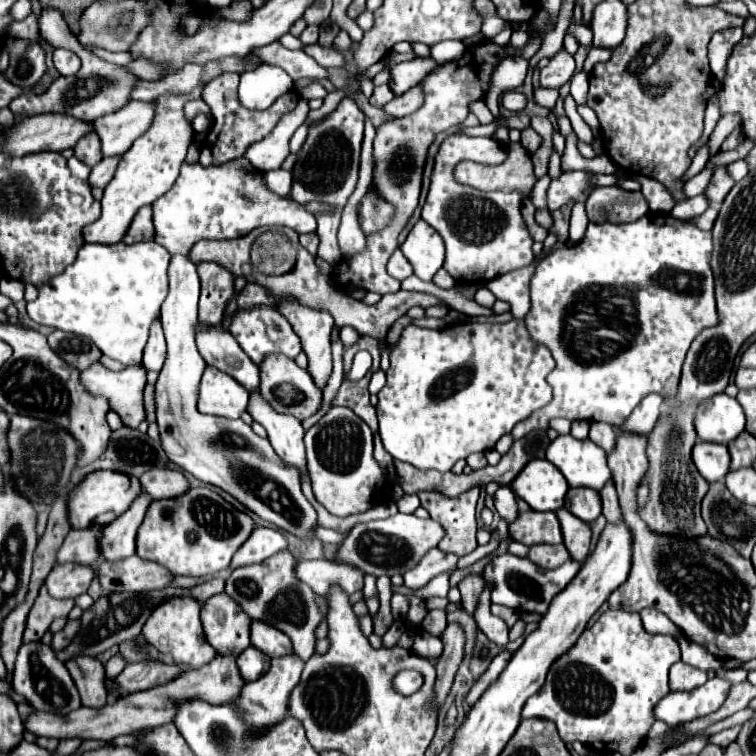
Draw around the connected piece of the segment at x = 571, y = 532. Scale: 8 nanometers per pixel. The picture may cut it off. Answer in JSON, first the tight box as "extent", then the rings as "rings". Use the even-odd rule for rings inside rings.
{"extent":[556,509,590,563],"rings":[[[560,509],[556,513],[556,517],[558,517],[560,527],[562,527],[566,549],[570,551],[574,561],[582,563],[590,553],[590,527],[586,523],[582,523],[582,519],[574,517],[566,509]]]}

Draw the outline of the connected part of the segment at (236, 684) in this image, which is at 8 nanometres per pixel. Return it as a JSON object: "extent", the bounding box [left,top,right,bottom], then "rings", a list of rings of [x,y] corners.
{"extent":[26,655,246,741],"rings":[[[218,655],[206,667],[188,669],[182,675],[178,675],[176,679],[172,679],[170,683],[162,685],[162,687],[154,687],[154,689],[146,689],[146,691],[138,691],[138,693],[130,693],[130,695],[118,697],[118,699],[106,703],[100,709],[80,707],[78,711],[72,711],[66,717],[36,711],[36,713],[32,713],[28,717],[26,729],[30,733],[34,733],[34,735],[56,737],[56,739],[78,737],[78,739],[104,739],[104,741],[110,741],[110,739],[114,739],[118,735],[138,733],[138,731],[148,729],[148,727],[160,727],[164,723],[172,723],[176,713],[178,713],[180,703],[184,703],[184,701],[200,699],[200,701],[206,701],[206,703],[212,703],[212,705],[234,703],[244,685],[246,685],[246,681],[238,673],[236,657]]]}

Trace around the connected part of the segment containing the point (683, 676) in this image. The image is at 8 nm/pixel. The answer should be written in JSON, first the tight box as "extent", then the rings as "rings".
{"extent":[669,660,706,691],"rings":[[[681,660],[674,663],[669,670],[669,686],[672,691],[694,691],[706,683],[706,673],[686,665]]]}

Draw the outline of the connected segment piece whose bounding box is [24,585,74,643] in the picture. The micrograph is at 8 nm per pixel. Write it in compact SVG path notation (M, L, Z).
M46 585L40 587L38 597L28 613L26 619L26 631L24 631L24 643L40 641L42 635L48 631L50 623L60 617L68 617L68 613L74 607L74 599L52 599L46 591Z

